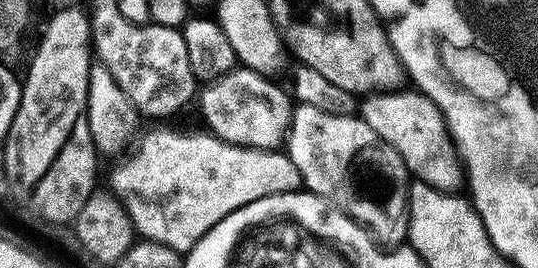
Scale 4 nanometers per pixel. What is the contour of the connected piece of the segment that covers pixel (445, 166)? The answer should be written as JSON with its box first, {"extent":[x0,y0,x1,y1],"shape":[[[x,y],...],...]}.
{"extent":[361,90,465,193],"shape":[[[380,90],[368,95],[361,104],[361,118],[372,130],[405,162],[408,173],[418,183],[428,184],[438,192],[454,193],[455,188],[464,183],[465,169],[460,161],[459,153],[455,151],[451,133],[443,121],[439,107],[418,90]]]}

